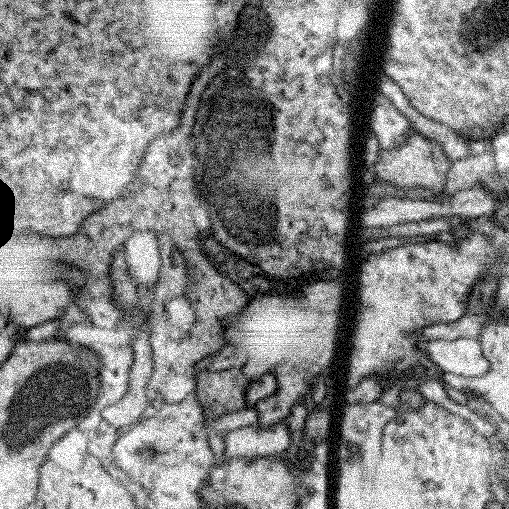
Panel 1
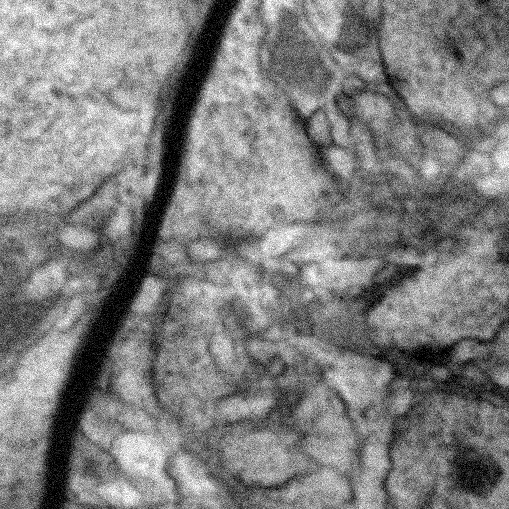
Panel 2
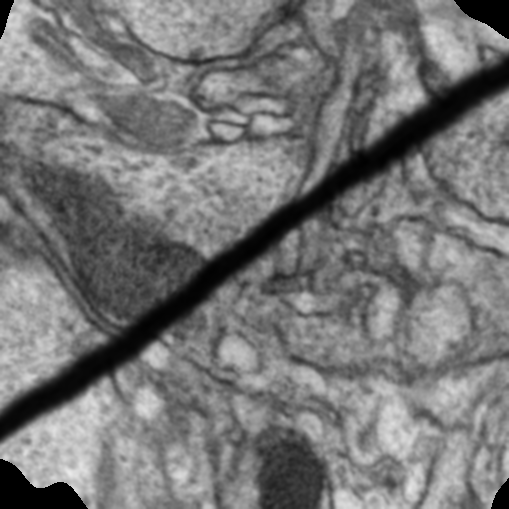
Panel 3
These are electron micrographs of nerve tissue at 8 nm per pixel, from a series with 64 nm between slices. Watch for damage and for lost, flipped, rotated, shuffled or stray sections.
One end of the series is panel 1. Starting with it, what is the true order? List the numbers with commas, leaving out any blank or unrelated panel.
1, 3, 2

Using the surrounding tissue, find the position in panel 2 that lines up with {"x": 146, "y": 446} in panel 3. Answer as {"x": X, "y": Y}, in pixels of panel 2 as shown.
{"x": 41, "y": 251}

